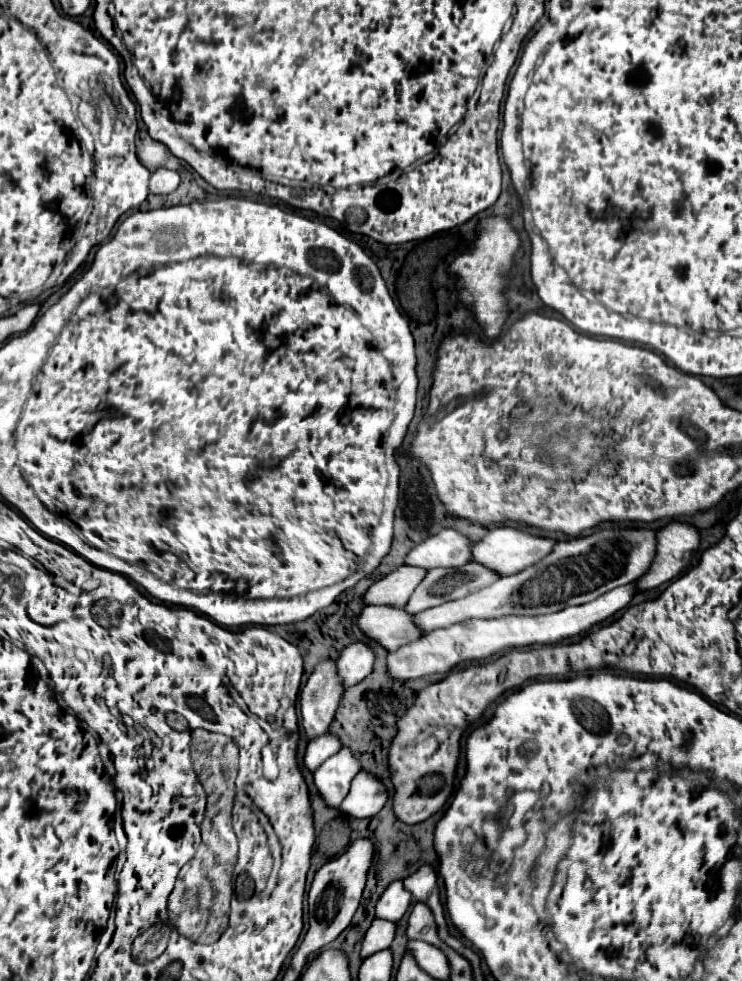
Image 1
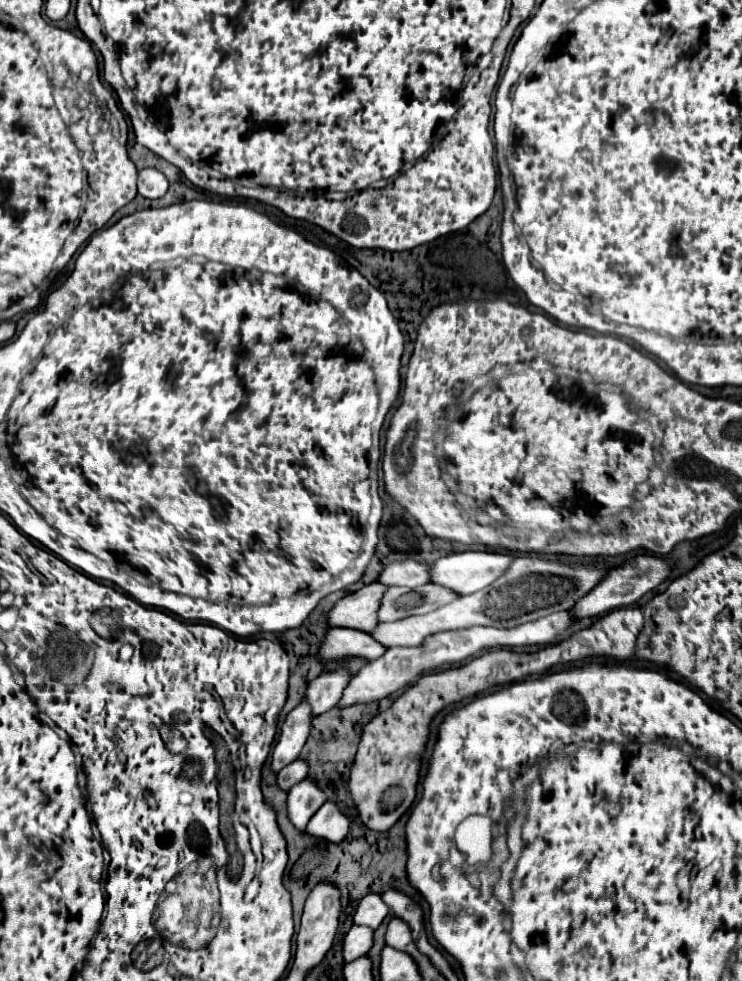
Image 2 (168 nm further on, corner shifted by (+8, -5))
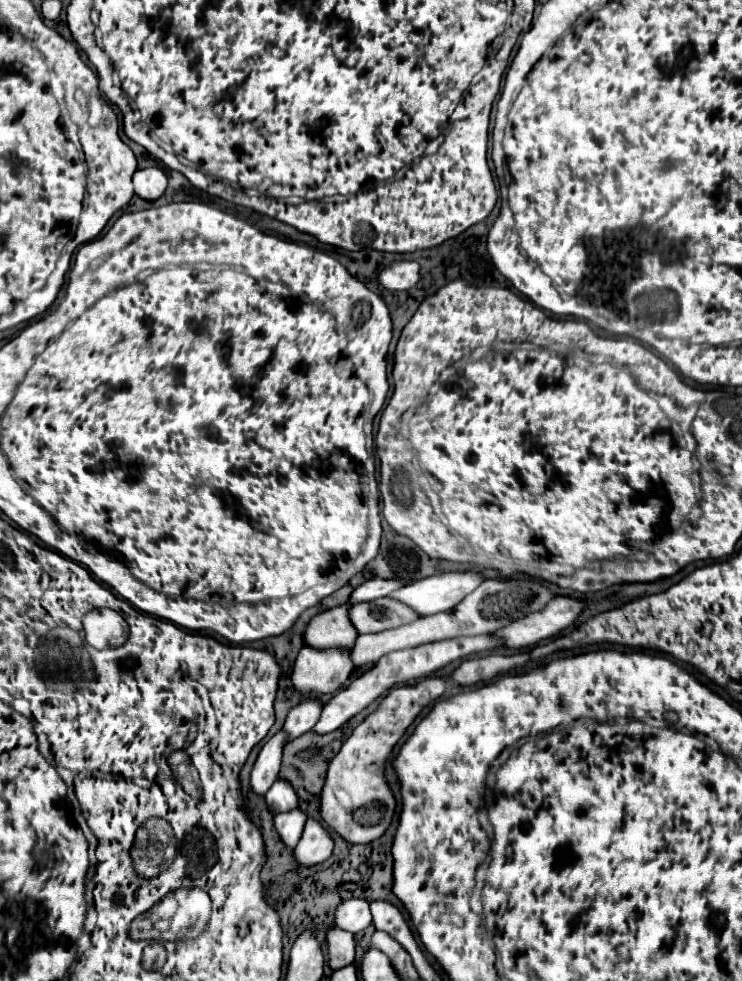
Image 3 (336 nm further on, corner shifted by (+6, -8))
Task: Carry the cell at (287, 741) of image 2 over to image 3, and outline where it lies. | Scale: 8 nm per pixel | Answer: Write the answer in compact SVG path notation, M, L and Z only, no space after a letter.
M284 730L276 732L276 736L272 736L264 744L264 748L254 764L254 770L250 774L250 784L252 784L254 792L264 794L276 782L276 778L280 774L282 752L284 752L286 744L288 744L288 732L284 732Z

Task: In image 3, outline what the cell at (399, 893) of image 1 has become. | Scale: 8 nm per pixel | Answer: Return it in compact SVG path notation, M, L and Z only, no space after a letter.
M346 900L338 906L336 926L348 932L360 932L366 930L372 924L372 912L370 912L370 902L368 900Z

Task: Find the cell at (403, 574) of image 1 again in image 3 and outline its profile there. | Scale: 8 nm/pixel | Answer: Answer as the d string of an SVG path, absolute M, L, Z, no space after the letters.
M350 602L324 610L316 614L304 634L308 646L314 648L332 648L332 646L346 646L352 648L358 638L358 630L350 620Z

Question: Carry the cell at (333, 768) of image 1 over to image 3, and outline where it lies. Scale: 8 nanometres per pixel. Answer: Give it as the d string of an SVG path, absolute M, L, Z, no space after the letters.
M296 806L294 810L288 810L288 812L278 812L274 816L274 826L282 838L282 842L288 846L288 848L294 848L302 836L302 830L304 830L304 822L306 822L306 812Z

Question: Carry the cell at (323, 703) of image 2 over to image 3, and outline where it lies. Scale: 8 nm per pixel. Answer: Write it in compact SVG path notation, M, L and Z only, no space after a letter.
M306 698L296 708L292 708L284 722L284 730L290 732L290 740L312 730L314 724L320 720L322 708L324 704L320 702L320 698Z

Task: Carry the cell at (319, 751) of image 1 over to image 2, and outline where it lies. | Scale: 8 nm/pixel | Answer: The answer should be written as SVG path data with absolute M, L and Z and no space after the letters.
M292 761L290 765L286 765L278 775L276 775L276 781L278 781L278 787L282 791L288 791L290 787L294 787L296 783L300 783L302 779L306 779L308 775L308 763L306 761Z

